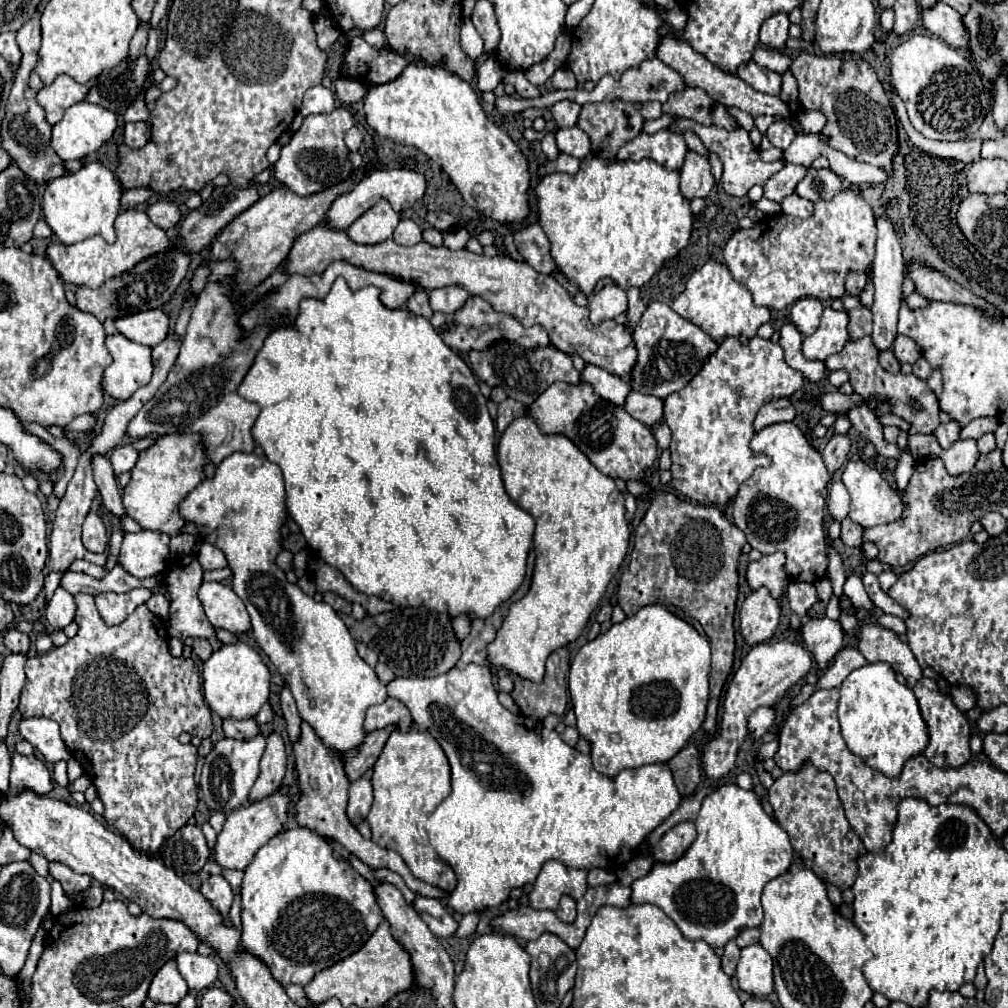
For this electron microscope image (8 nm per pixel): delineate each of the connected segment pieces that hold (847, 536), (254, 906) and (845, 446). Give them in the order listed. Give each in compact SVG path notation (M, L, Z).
M849 517L841 521L841 541L849 547L859 547L863 543L863 527L855 525Z
M305 827L275 835L263 845L245 869L241 889L241 943L239 949L261 959L273 979L287 987L289 983L307 985L319 971L343 961L359 951L375 933L383 913L377 905L371 883L363 879L349 863L335 861L325 839Z
M835 433L835 435L827 441L827 445L825 445L825 449L823 449L821 455L823 455L823 461L825 461L825 465L829 467L831 473L835 473L835 471L847 461L849 449L851 449L851 439L849 439L849 435Z

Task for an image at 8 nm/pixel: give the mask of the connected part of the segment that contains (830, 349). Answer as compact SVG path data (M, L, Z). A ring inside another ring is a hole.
M825 307L819 329L803 339L803 357L809 361L825 361L833 353L839 353L849 341L847 311L835 311Z

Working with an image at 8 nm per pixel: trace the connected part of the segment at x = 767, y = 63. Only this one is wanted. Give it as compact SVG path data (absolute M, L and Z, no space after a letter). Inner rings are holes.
M757 47L755 55L753 55L753 61L757 65L763 65L763 67L767 67L771 71L777 71L777 73L787 71L789 63L791 63L791 59L785 53L773 51L773 49L761 49L761 47Z

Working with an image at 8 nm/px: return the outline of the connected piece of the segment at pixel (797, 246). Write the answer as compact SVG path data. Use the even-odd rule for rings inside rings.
M841 191L831 201L817 201L811 217L807 219L777 213L771 217L761 217L751 229L735 231L723 249L723 265L737 283L751 291L753 303L767 309L783 309L801 297L833 301L845 295L845 277L849 271L867 273L871 269L875 255L875 235L875 217L867 201L853 191Z

